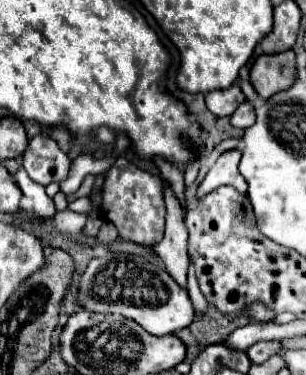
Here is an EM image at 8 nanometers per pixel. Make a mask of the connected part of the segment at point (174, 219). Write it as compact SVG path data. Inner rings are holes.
M170 185L164 187L164 203L166 203L166 235L160 243L152 245L150 249L154 251L154 255L158 255L160 263L166 267L172 279L180 287L186 287L188 229L184 227L184 213Z

